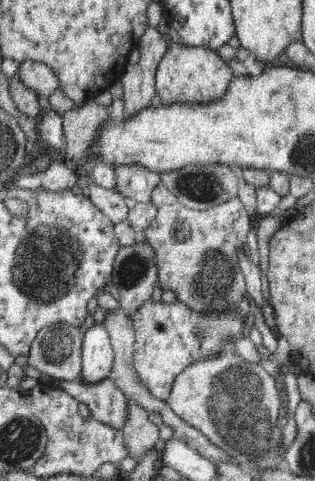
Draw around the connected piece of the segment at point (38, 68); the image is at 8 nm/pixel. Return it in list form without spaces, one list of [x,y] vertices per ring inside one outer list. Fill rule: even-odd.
[[[23,60],[16,76],[24,82],[24,85],[34,88],[40,95],[52,95],[56,89],[60,89],[58,76],[54,75],[52,68],[34,60]]]

